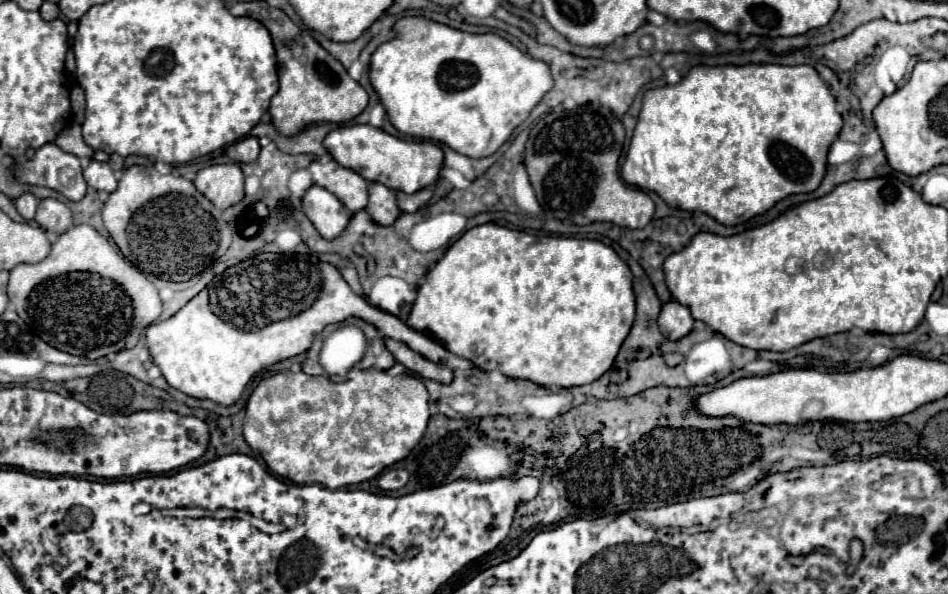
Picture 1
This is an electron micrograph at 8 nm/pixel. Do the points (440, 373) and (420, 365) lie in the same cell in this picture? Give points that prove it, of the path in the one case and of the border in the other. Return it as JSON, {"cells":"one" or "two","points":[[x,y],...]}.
{"cells":"one","points":[[430,369]]}

